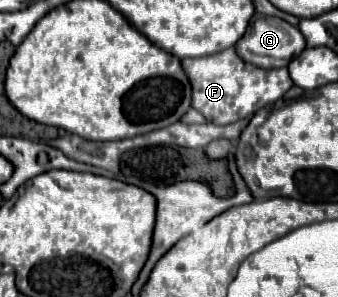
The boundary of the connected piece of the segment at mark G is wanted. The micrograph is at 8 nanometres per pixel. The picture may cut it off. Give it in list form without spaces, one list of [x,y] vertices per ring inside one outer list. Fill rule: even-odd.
[[[263,16],[255,18],[249,24],[245,36],[237,42],[235,50],[247,64],[253,64],[257,68],[283,68],[289,64],[289,60],[297,58],[305,50],[305,38],[289,22],[275,16]]]

